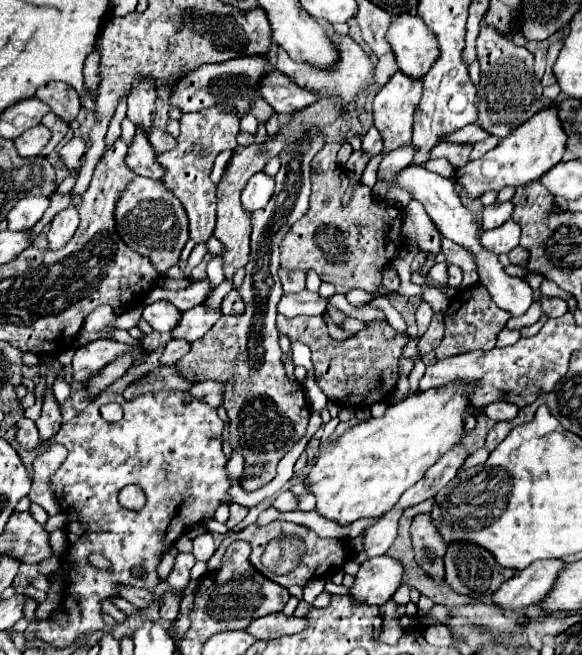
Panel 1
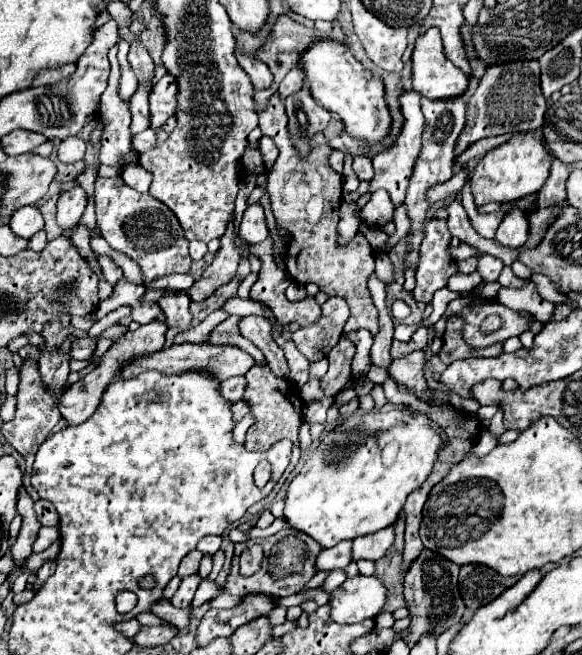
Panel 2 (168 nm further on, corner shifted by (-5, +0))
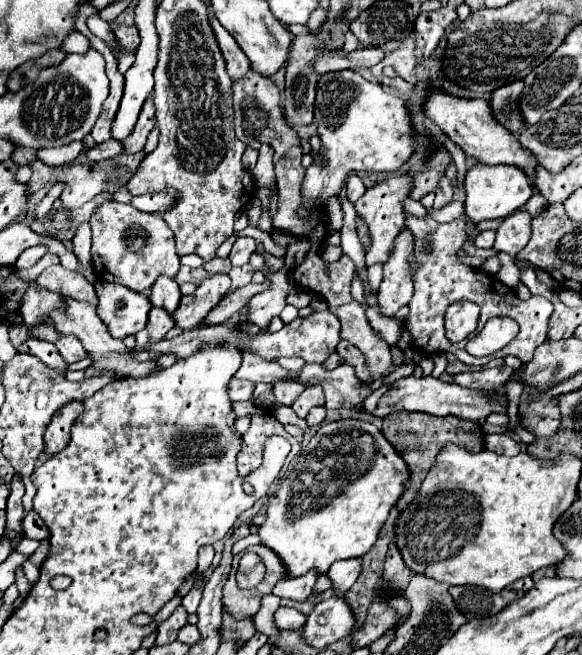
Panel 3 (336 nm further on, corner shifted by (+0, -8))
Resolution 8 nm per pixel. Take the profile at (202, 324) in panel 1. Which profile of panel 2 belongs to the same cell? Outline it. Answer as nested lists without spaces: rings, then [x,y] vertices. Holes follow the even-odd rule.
[[[165,288],[163,296],[159,298],[157,304],[161,304],[161,310],[165,312],[167,324],[169,324],[171,328],[185,330],[185,328],[191,326],[191,312],[189,312],[191,300],[189,300],[187,292]]]

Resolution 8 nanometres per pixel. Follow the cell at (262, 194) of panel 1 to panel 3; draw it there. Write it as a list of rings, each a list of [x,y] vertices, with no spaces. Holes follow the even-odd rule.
[[[238,236],[236,242],[234,242],[234,246],[232,246],[232,252],[230,252],[232,266],[244,266],[254,250],[256,250],[256,240],[254,238],[250,238],[250,236]]]

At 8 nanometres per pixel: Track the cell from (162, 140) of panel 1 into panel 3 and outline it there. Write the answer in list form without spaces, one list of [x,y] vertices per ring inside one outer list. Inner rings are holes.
[[[108,140],[100,146],[94,146],[88,150],[88,158],[94,160],[94,162],[100,162],[100,160],[108,160],[108,158],[116,158],[116,156],[122,156],[124,154],[124,146],[120,140]]]

